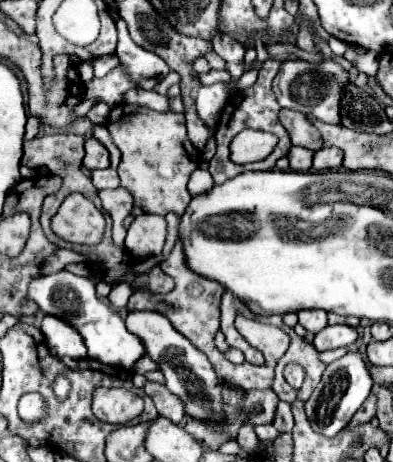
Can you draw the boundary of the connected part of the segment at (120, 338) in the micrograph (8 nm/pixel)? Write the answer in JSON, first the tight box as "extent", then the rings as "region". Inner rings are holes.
{"extent":[28,270,144,370],"region":[[[62,270],[58,274],[48,274],[36,278],[30,284],[28,298],[34,300],[40,306],[40,310],[44,310],[44,314],[64,318],[64,322],[68,322],[84,338],[84,346],[88,348],[88,358],[92,360],[130,370],[134,362],[144,354],[144,346],[140,338],[136,338],[126,330],[124,318],[120,316],[118,310],[114,310],[108,302],[98,298],[96,288],[88,278],[76,276],[68,270]]]}

